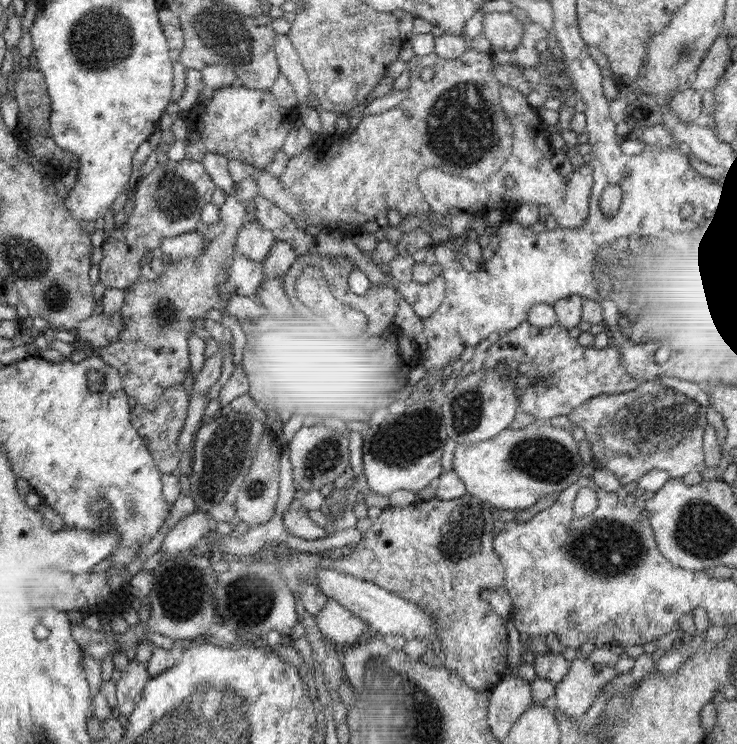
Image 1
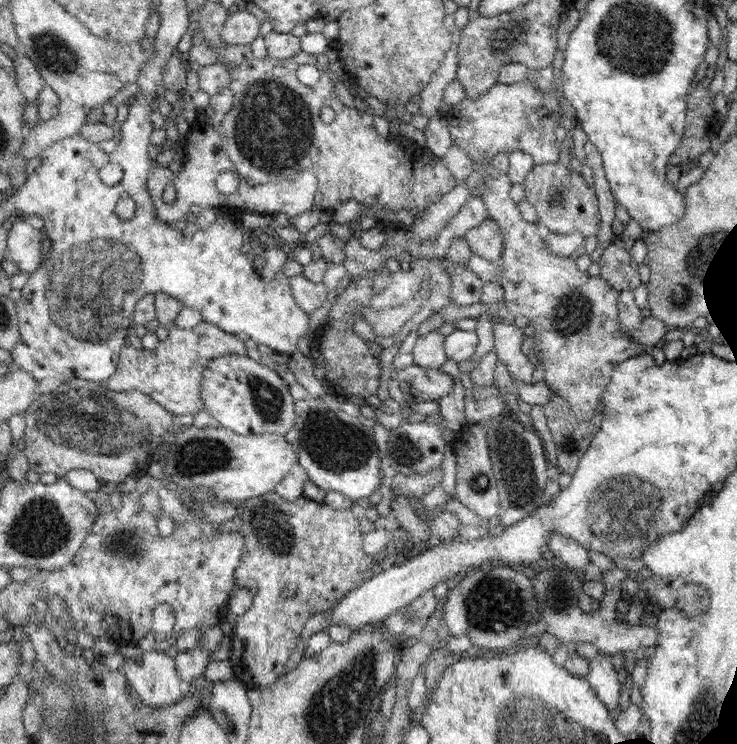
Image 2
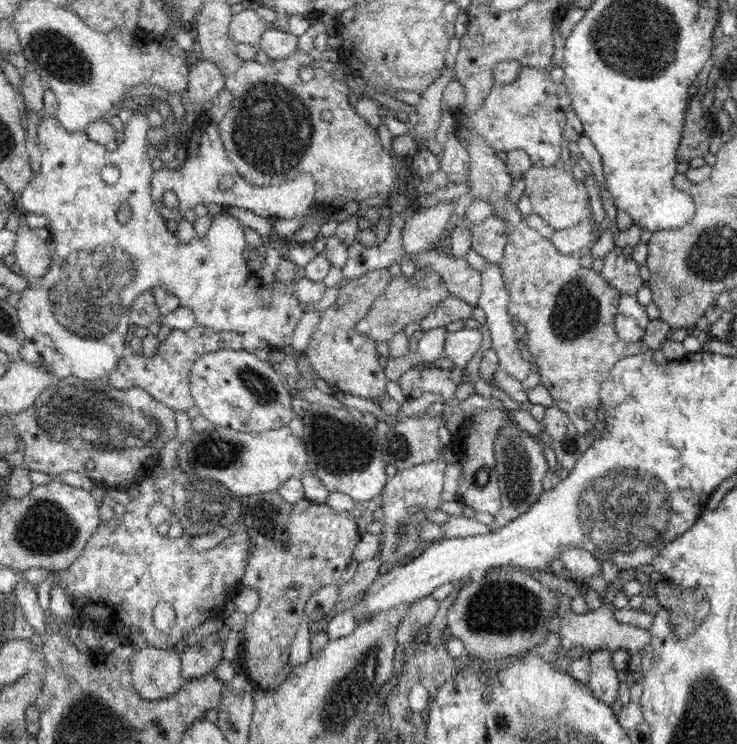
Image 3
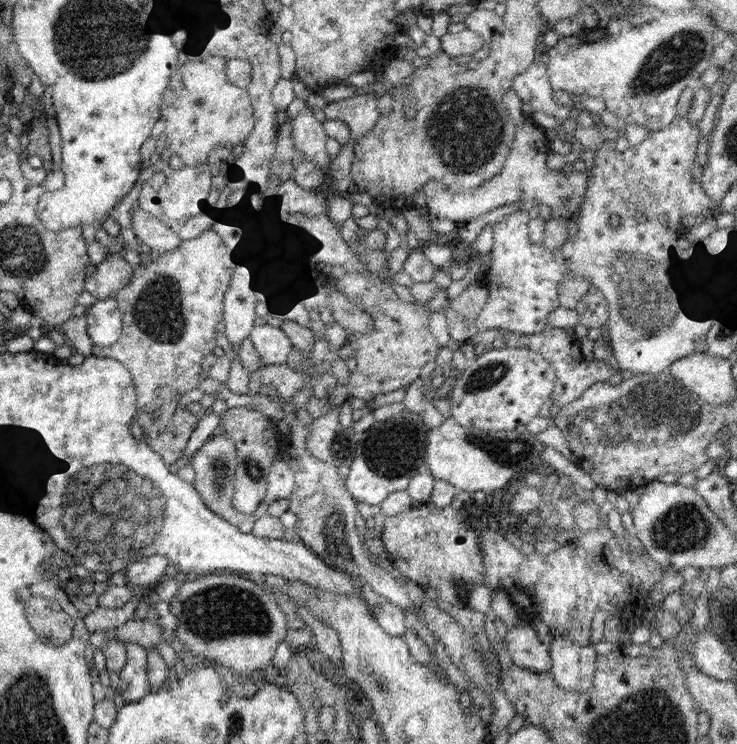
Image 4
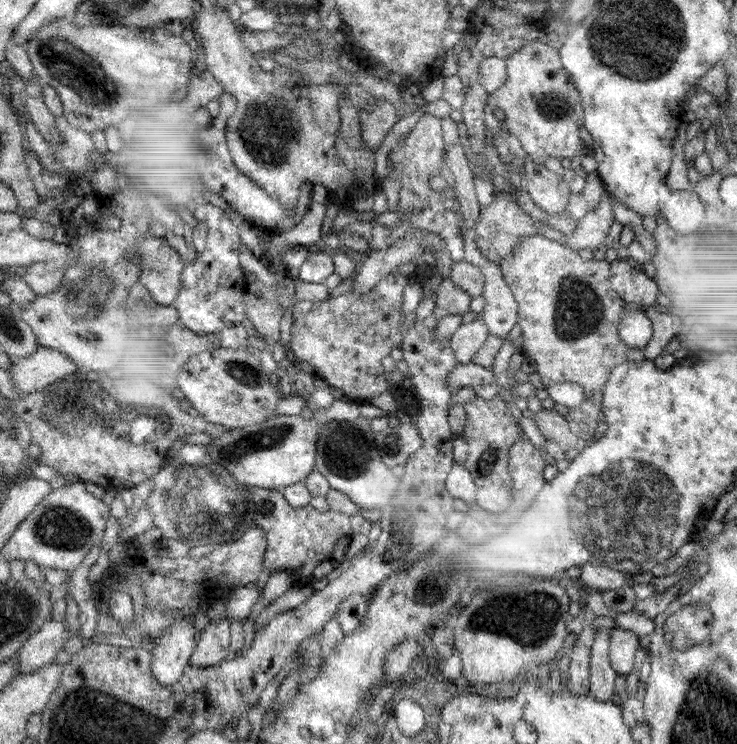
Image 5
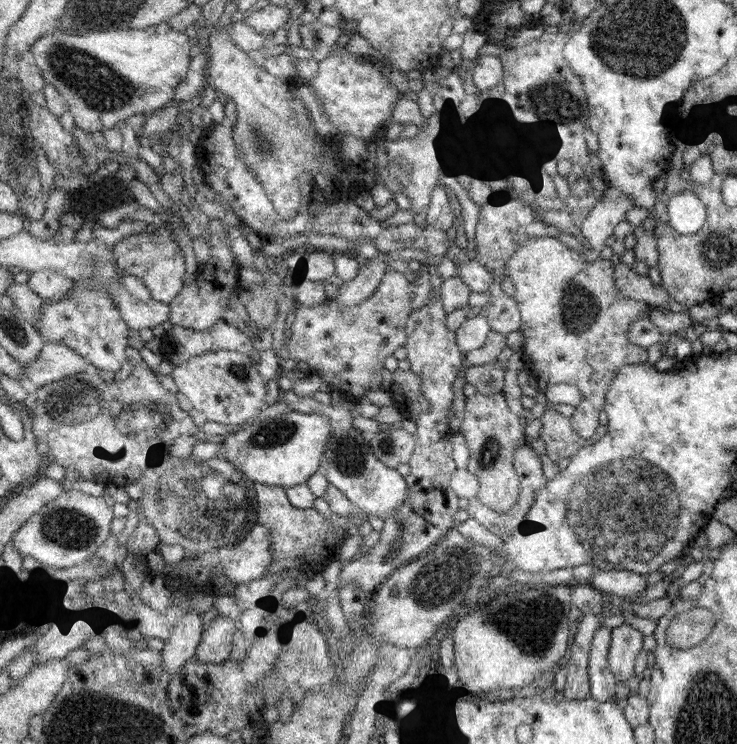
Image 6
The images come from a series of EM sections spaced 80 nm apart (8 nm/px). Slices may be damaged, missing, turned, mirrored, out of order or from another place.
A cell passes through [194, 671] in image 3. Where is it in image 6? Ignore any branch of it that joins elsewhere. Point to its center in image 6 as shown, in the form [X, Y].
[216, 642]

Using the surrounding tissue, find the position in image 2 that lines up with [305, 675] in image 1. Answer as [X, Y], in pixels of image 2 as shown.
[431, 675]

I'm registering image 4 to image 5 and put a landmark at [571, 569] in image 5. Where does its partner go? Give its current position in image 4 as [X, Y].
[165, 569]

